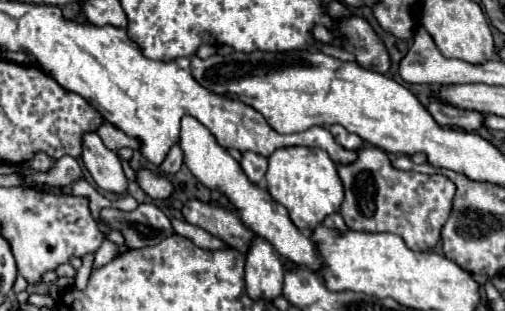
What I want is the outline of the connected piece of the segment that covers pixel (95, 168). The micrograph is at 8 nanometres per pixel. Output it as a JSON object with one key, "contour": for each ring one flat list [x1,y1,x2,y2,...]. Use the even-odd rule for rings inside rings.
{"contour":[[87,133,83,139,83,155,81,155,87,171,95,179,95,183,109,193,121,195,127,191,127,177,123,173,121,161,115,151,107,149,97,133]]}

